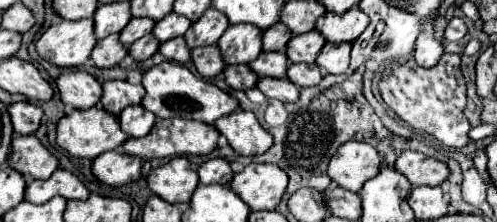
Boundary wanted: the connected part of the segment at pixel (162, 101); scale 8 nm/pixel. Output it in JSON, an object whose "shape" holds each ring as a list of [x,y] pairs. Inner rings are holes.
{"shape":[[[164,61],[160,65],[154,65],[152,69],[148,69],[144,73],[142,85],[146,89],[146,95],[142,99],[142,105],[146,111],[152,111],[156,117],[160,119],[174,119],[174,117],[182,117],[182,119],[196,119],[202,123],[212,123],[218,117],[230,115],[232,111],[238,109],[238,101],[218,89],[214,83],[192,75],[186,67],[178,65],[178,63],[170,63]]]}

